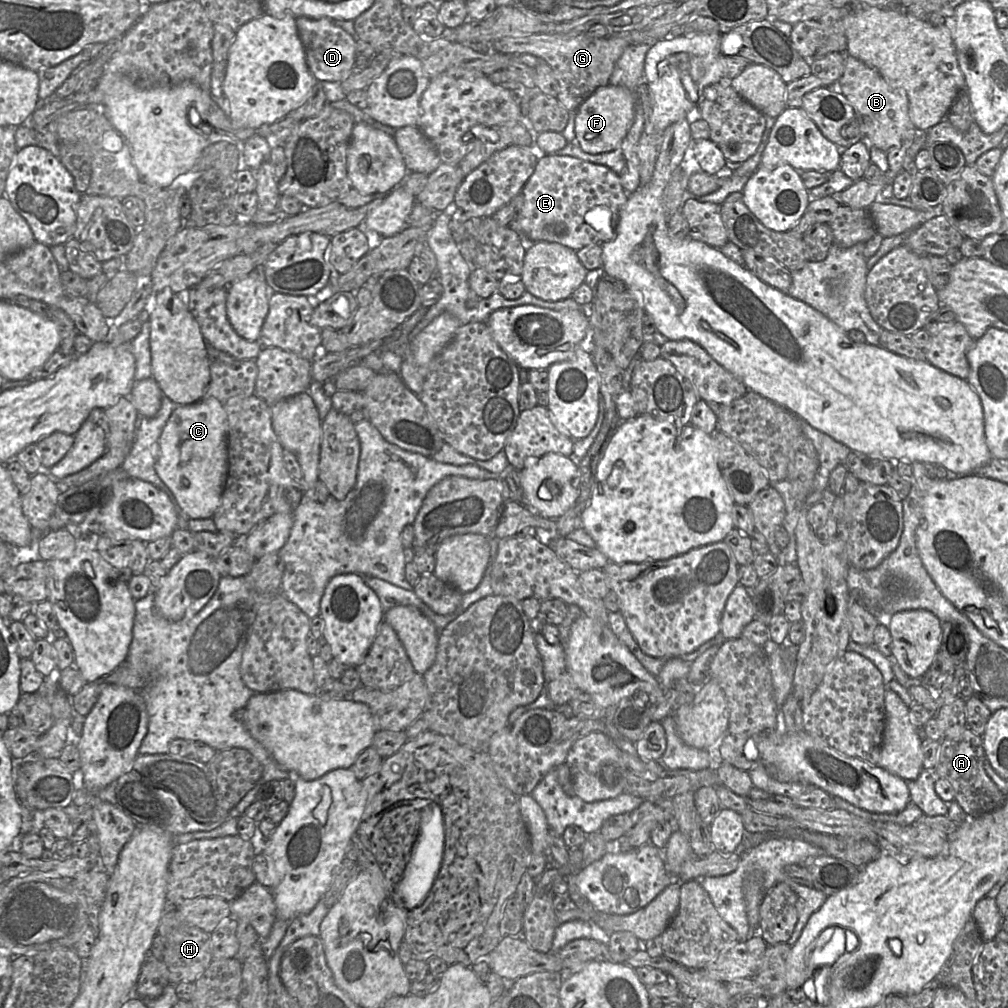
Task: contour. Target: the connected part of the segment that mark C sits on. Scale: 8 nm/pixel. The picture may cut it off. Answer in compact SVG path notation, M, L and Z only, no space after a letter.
M204 397L198 402L175 407L159 437L159 456L155 471L189 518L212 518L220 506L228 473L227 418L219 400Z

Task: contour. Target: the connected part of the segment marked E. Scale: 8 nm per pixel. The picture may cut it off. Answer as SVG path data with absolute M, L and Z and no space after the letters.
M555 153L539 154L535 170L524 185L522 194L523 206L509 227L513 228L520 237L523 235L532 242L556 242L575 251L589 244L603 244L614 239L620 210L629 196L617 174L609 167Z

